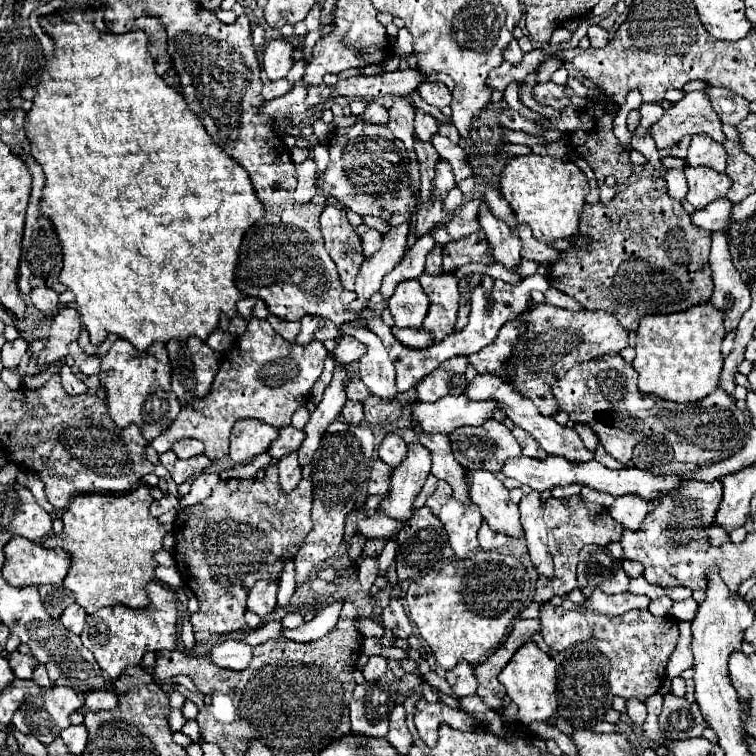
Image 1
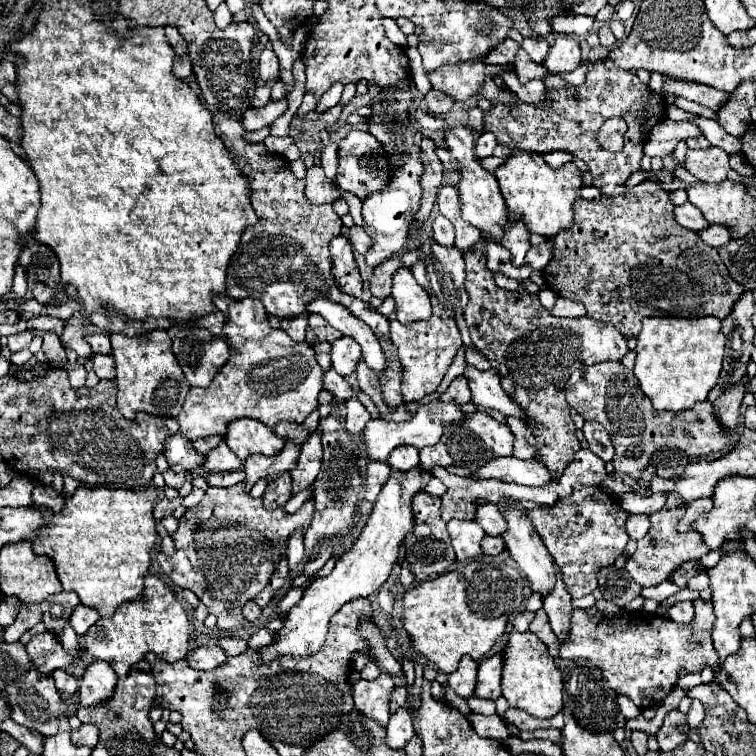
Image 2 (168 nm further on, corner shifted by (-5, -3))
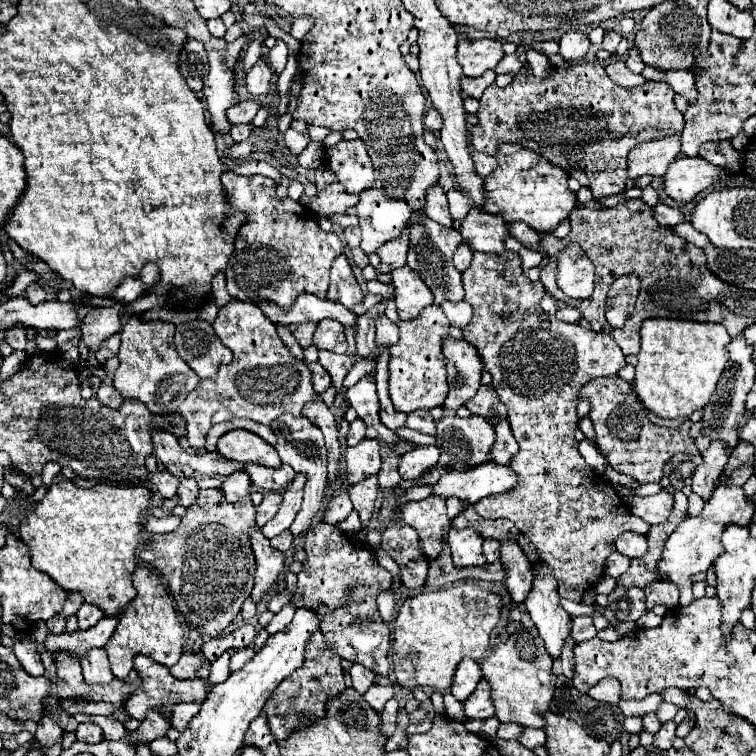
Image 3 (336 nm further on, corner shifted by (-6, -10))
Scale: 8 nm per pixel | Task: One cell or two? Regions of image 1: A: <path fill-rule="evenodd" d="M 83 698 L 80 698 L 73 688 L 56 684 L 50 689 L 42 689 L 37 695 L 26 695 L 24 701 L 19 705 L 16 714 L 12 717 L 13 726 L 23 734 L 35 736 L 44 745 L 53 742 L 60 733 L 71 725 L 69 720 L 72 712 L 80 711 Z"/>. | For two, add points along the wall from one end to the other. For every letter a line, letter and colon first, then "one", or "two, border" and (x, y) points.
A: one

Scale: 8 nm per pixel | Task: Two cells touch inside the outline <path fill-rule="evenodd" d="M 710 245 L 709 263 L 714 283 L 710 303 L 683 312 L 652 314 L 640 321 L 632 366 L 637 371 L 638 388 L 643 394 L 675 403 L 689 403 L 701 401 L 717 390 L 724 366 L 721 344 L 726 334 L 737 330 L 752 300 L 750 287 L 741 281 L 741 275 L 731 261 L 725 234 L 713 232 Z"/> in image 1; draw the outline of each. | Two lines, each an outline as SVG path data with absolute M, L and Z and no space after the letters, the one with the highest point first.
M722 231L711 236L709 263L714 283L711 305L722 313L725 334L736 331L745 311L751 306L750 287L741 281L731 255L728 238Z
M703 303L683 312L645 316L641 319L636 333L636 355L632 366L637 371L640 392L675 403L689 403L701 401L717 390L724 366L721 344L726 334L722 313L714 309L711 303Z

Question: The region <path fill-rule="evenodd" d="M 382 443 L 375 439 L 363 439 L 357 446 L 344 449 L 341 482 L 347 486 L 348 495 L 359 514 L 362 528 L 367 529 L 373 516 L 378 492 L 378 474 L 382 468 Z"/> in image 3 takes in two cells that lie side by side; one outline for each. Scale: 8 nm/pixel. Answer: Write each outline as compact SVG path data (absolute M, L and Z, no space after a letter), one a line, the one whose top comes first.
M363 439L357 446L344 449L341 482L355 485L368 476L378 474L382 468L382 443L375 439Z
M368 476L365 480L359 481L355 485L347 486L348 495L354 506L354 512L359 514L362 528L367 529L371 516L373 516L375 498L378 492L378 477Z

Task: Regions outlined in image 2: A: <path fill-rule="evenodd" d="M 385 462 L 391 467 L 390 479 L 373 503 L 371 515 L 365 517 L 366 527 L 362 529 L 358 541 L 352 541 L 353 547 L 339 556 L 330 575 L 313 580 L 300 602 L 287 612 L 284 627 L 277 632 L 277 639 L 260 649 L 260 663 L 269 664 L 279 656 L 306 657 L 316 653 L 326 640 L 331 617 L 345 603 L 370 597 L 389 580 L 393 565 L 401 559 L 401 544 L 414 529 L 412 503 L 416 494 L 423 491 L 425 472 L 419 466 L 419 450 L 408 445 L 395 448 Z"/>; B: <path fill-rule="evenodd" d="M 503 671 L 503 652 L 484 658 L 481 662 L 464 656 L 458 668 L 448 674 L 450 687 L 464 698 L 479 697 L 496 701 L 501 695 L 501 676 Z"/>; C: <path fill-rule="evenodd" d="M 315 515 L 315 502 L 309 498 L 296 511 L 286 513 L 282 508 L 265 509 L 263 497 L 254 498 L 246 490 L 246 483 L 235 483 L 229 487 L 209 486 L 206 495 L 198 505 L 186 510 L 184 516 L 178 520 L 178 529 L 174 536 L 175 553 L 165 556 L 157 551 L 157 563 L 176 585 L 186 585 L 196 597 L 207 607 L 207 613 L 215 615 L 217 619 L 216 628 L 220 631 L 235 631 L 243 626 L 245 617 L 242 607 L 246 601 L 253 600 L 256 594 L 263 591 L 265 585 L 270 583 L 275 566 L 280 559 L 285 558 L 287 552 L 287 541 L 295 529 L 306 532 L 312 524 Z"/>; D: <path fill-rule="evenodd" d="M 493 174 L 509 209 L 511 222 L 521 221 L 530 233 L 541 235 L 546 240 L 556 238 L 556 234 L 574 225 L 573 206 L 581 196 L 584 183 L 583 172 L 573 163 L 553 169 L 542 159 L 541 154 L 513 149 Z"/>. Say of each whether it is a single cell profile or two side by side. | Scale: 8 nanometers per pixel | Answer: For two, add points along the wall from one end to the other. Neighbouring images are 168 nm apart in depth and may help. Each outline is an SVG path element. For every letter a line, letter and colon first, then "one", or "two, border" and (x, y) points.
A: two, border (419, 466), (408, 470), (391, 469)
B: two, border (479, 662), (476, 679), (474, 695)
C: one
D: one

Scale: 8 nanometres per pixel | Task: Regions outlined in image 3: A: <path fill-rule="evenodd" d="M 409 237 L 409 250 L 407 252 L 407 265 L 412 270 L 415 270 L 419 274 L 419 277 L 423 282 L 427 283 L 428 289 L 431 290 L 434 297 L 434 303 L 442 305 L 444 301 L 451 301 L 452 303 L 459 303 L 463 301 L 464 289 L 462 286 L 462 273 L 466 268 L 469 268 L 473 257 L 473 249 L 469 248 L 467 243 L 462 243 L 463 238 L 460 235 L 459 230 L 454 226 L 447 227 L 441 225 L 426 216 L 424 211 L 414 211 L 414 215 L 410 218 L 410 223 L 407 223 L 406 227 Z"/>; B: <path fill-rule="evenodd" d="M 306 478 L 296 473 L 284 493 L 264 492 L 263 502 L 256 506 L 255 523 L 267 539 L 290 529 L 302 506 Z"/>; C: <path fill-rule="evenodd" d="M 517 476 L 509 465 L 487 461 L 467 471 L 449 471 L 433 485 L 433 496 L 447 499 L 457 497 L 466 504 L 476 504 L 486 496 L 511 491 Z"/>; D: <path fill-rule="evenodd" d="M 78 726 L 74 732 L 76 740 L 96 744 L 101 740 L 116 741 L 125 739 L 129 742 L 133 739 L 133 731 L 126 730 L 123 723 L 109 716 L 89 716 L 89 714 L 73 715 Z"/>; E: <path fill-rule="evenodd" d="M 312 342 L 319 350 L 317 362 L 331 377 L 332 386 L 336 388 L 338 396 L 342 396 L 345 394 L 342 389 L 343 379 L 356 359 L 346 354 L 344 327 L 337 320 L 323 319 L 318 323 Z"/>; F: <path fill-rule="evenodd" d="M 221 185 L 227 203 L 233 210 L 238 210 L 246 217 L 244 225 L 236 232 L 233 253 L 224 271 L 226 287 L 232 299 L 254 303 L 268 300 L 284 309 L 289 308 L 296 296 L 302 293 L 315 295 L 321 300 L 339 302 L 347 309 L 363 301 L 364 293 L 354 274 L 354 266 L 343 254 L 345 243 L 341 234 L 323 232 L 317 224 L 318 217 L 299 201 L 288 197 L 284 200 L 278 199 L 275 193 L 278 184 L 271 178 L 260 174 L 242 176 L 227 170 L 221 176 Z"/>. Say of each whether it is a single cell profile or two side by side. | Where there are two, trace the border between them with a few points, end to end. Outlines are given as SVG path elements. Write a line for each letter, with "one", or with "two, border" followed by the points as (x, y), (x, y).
A: two, border (461, 242), (453, 252), (451, 259), (453, 265), (461, 273)
B: two, border (283, 493), (278, 509), (262, 528)
C: one
D: two, border (78, 724), (83, 721), (93, 721), (101, 729), (104, 738)
E: two, border (319, 350), (329, 349), (336, 353), (345, 353)
F: two, border (342, 254), (331, 264), (329, 284), (325, 294), (326, 298)

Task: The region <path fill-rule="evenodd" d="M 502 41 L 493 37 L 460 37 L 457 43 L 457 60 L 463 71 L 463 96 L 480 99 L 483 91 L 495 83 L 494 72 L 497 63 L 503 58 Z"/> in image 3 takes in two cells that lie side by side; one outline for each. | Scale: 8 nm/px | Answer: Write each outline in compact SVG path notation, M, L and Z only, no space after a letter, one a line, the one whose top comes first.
M460 37L457 43L457 60L464 76L476 78L486 70L495 69L503 58L502 41L493 37Z
M494 69L486 70L476 78L463 75L461 81L463 96L480 99L483 91L495 83L495 78L497 74Z

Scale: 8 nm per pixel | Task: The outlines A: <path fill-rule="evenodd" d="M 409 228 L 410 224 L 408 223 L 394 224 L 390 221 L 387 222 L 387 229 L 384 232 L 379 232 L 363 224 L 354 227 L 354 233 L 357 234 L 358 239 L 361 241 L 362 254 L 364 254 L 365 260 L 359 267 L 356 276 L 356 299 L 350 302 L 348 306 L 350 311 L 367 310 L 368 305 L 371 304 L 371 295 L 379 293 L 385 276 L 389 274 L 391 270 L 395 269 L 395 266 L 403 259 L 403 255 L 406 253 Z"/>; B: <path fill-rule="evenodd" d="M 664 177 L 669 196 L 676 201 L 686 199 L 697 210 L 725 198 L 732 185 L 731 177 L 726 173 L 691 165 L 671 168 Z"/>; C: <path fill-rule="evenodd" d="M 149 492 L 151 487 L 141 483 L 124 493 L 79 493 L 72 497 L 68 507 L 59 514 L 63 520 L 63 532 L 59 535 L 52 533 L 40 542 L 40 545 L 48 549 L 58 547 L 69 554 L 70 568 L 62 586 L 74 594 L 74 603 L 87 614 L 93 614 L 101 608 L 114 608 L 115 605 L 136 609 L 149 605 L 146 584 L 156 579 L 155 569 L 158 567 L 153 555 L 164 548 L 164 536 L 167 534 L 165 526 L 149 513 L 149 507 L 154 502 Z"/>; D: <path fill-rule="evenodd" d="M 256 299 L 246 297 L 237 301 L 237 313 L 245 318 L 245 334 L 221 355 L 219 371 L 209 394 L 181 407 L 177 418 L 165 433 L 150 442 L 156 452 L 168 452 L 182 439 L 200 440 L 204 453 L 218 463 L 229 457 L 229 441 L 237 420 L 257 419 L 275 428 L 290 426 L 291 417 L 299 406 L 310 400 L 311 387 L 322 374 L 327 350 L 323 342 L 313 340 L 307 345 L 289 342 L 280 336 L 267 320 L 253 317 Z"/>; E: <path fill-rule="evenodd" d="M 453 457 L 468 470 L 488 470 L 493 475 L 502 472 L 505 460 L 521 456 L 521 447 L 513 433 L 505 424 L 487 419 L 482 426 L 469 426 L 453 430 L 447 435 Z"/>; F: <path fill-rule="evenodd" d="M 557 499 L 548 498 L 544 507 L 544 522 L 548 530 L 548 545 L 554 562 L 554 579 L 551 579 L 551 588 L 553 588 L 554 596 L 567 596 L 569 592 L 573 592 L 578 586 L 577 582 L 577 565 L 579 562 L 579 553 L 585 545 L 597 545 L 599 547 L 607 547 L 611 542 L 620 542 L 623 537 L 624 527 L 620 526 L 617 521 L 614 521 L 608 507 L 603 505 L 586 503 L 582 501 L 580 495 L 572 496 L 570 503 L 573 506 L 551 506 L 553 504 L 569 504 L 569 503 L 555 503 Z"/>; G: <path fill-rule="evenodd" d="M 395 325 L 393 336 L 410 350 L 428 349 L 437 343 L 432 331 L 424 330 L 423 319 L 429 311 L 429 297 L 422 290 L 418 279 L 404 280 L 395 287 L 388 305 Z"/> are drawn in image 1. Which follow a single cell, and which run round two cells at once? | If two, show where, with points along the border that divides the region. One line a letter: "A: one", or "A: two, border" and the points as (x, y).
A: two, border (383, 232), (380, 245), (372, 254), (365, 258)
B: two, border (684, 167), (683, 172), (687, 188), (685, 191), (686, 198)
C: one
D: one
E: one
F: one
G: two, border (394, 326), (408, 327), (422, 327)

